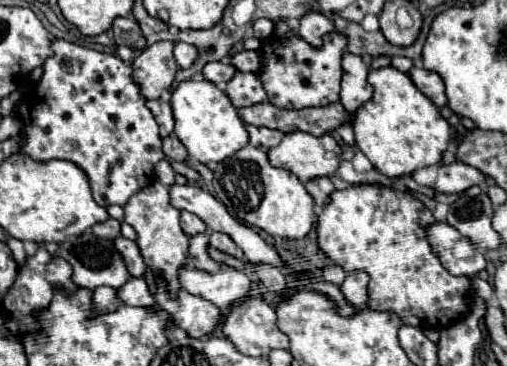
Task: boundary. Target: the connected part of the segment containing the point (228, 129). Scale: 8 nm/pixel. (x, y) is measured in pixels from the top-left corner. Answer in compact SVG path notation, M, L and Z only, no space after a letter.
M190 79L178 83L178 87L172 91L170 105L176 121L174 133L188 149L188 155L198 159L200 163L220 163L248 143L248 133L236 113L236 107L230 103L228 95L210 81Z

